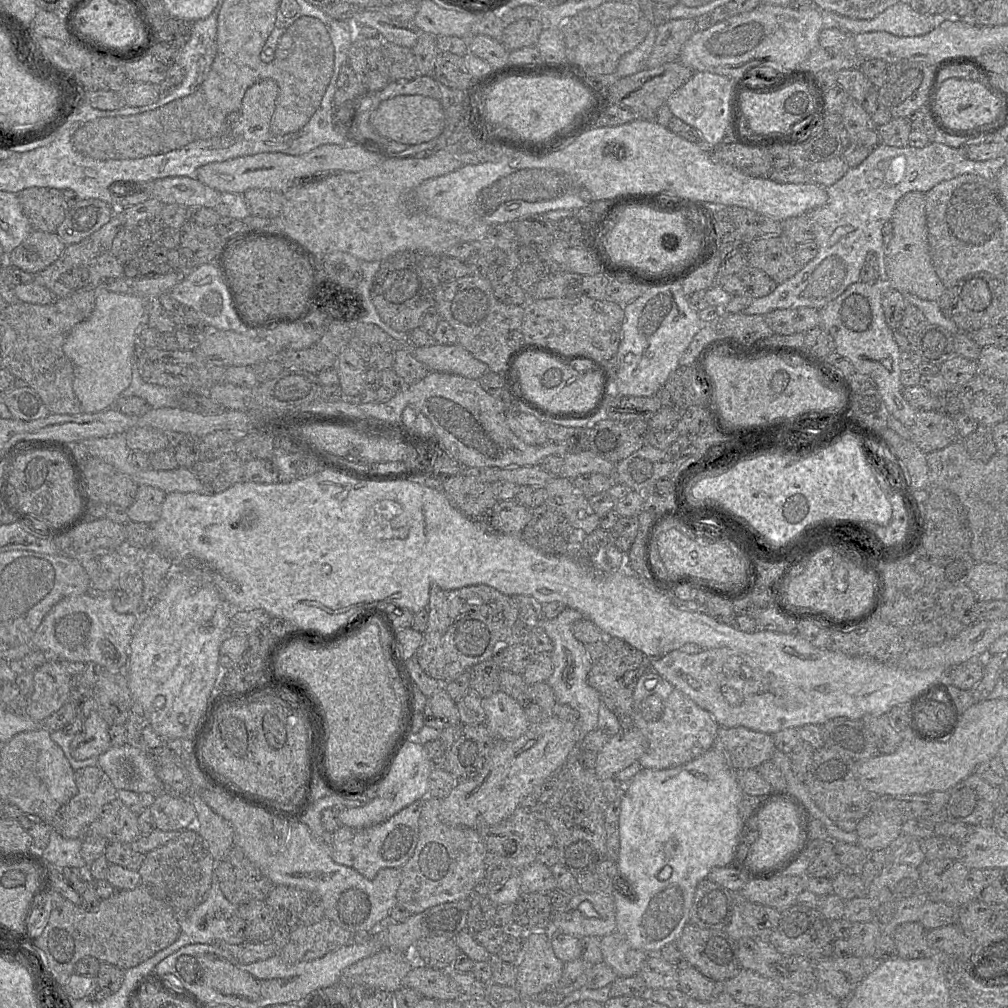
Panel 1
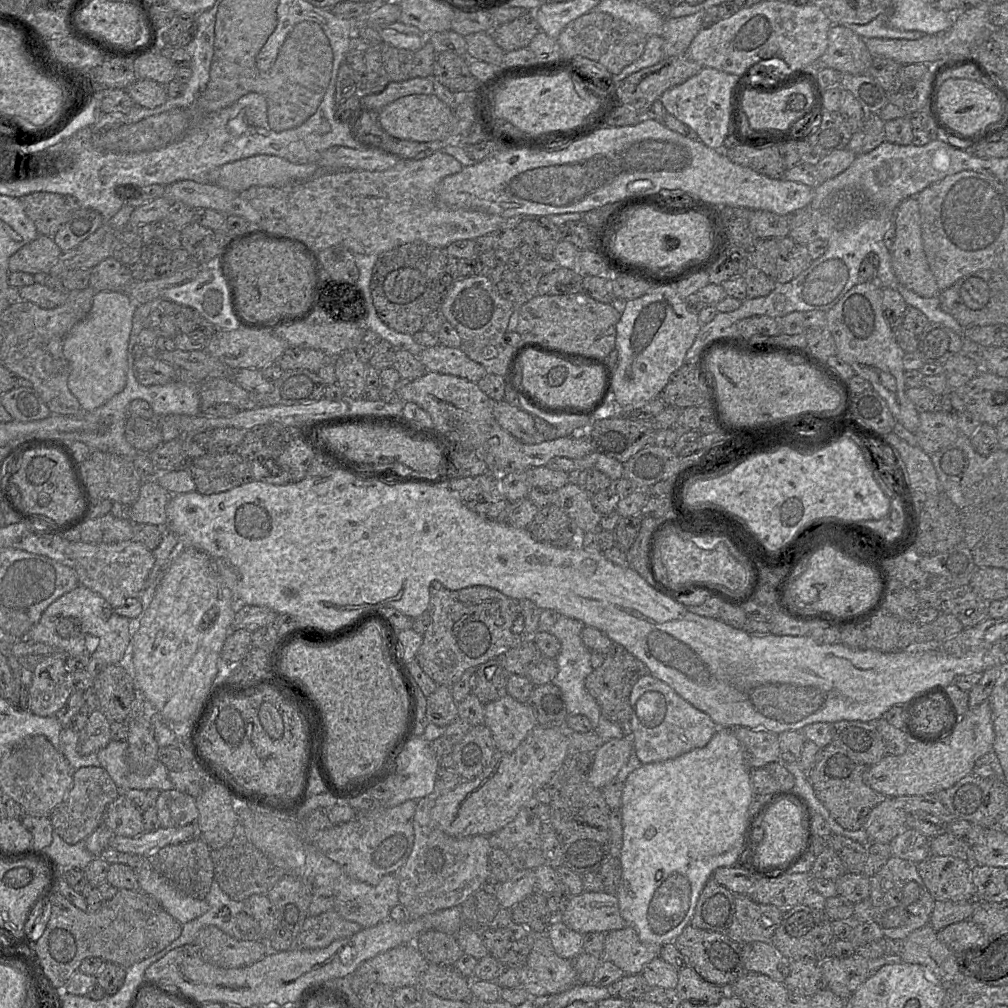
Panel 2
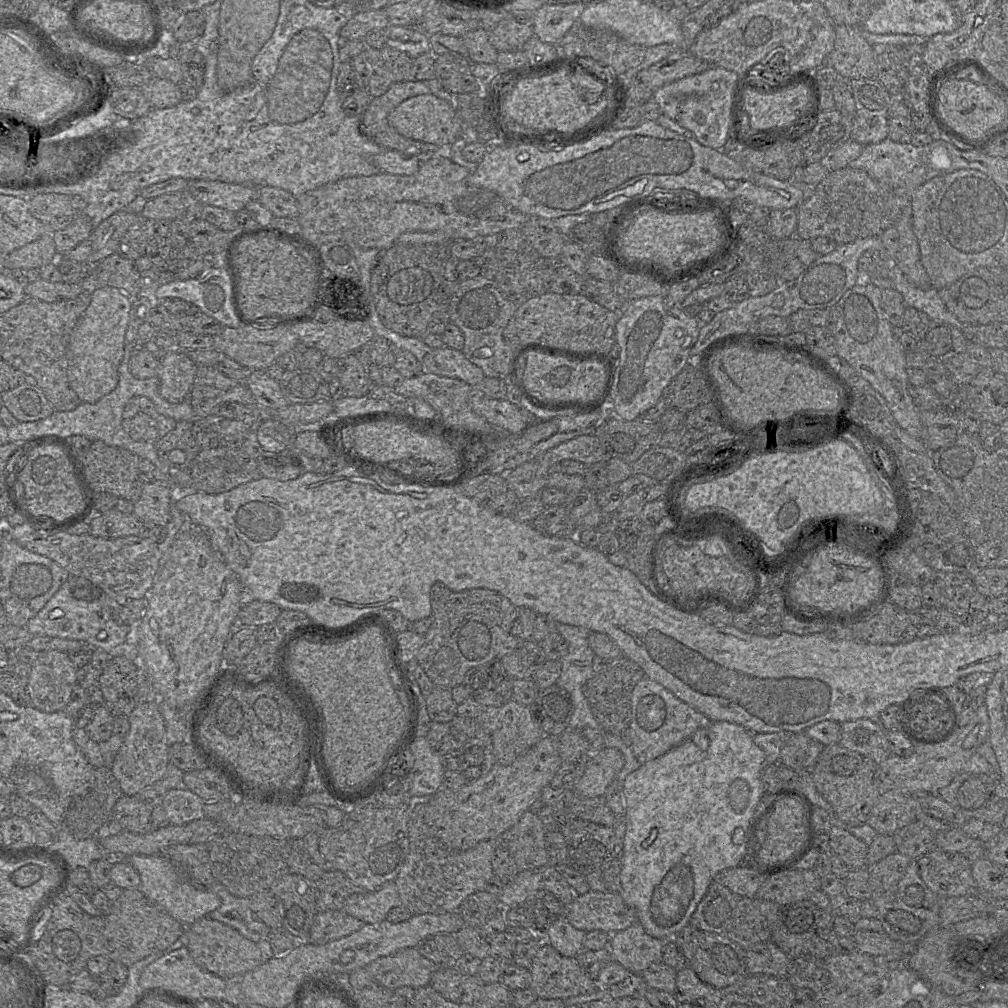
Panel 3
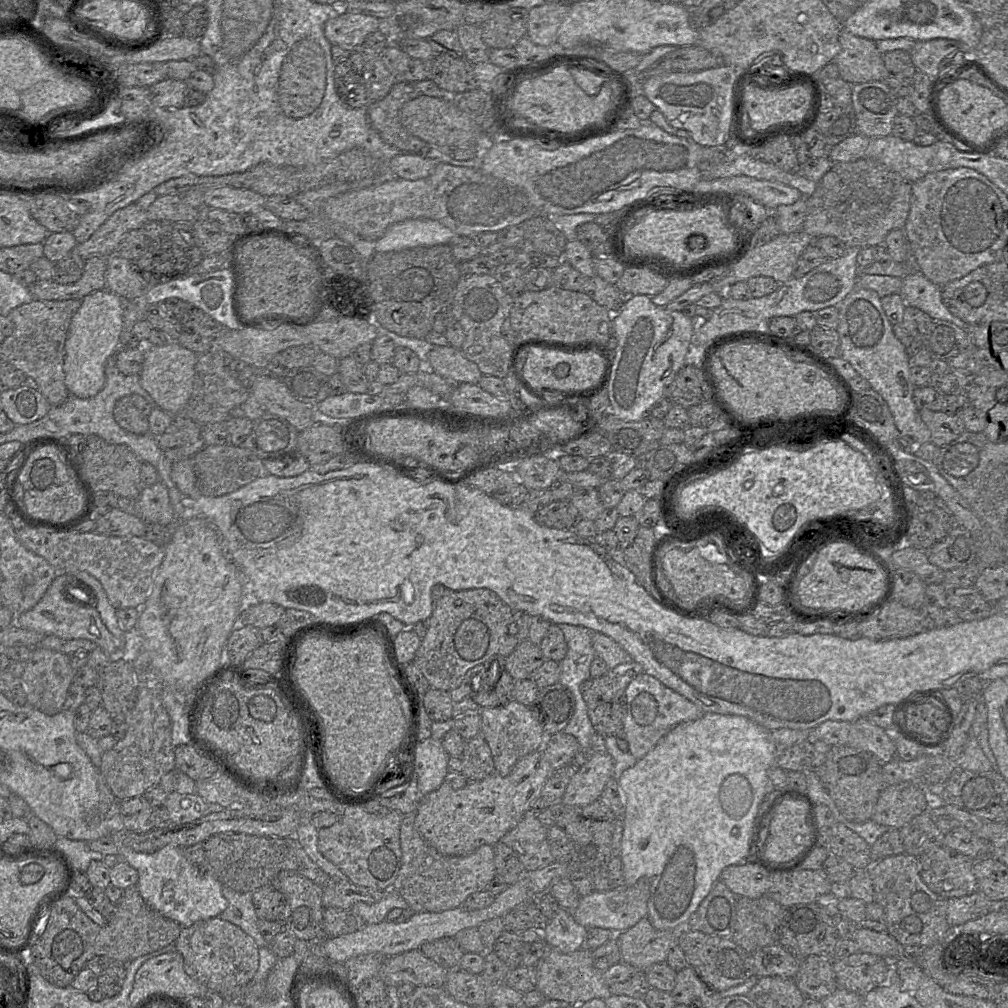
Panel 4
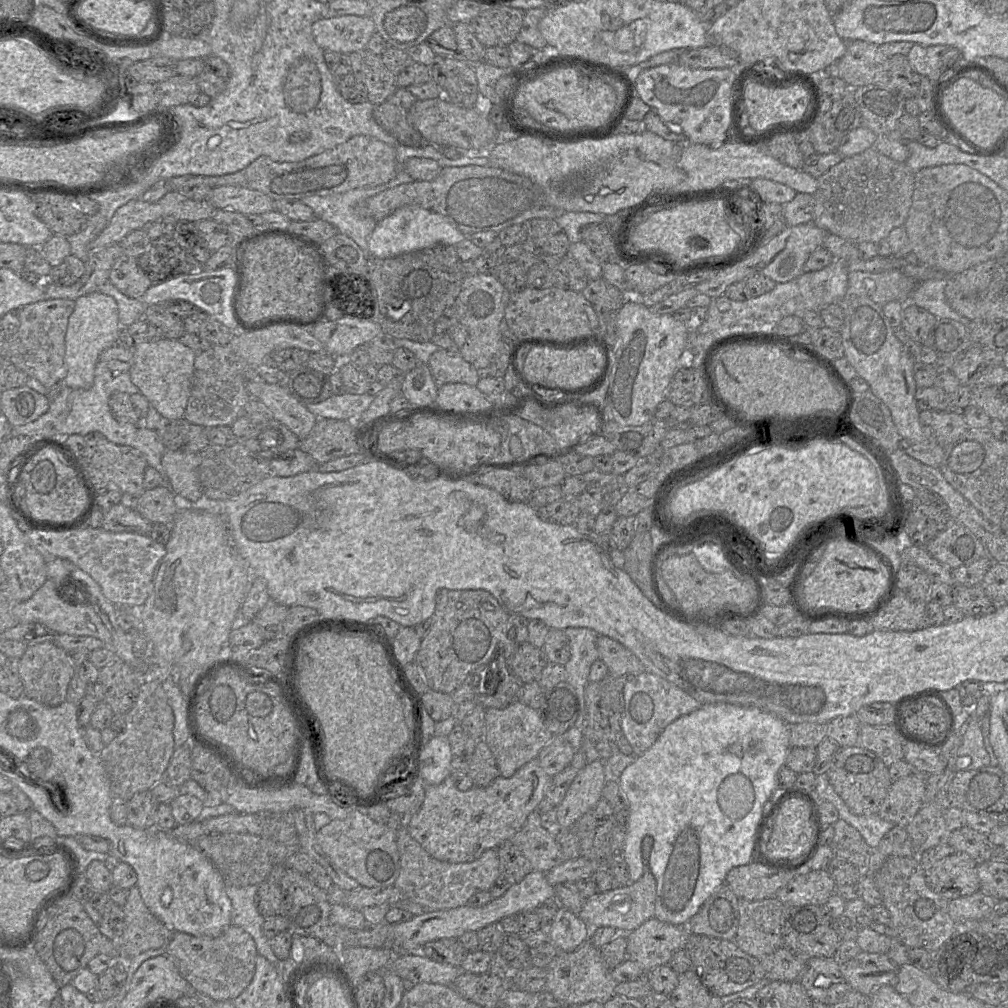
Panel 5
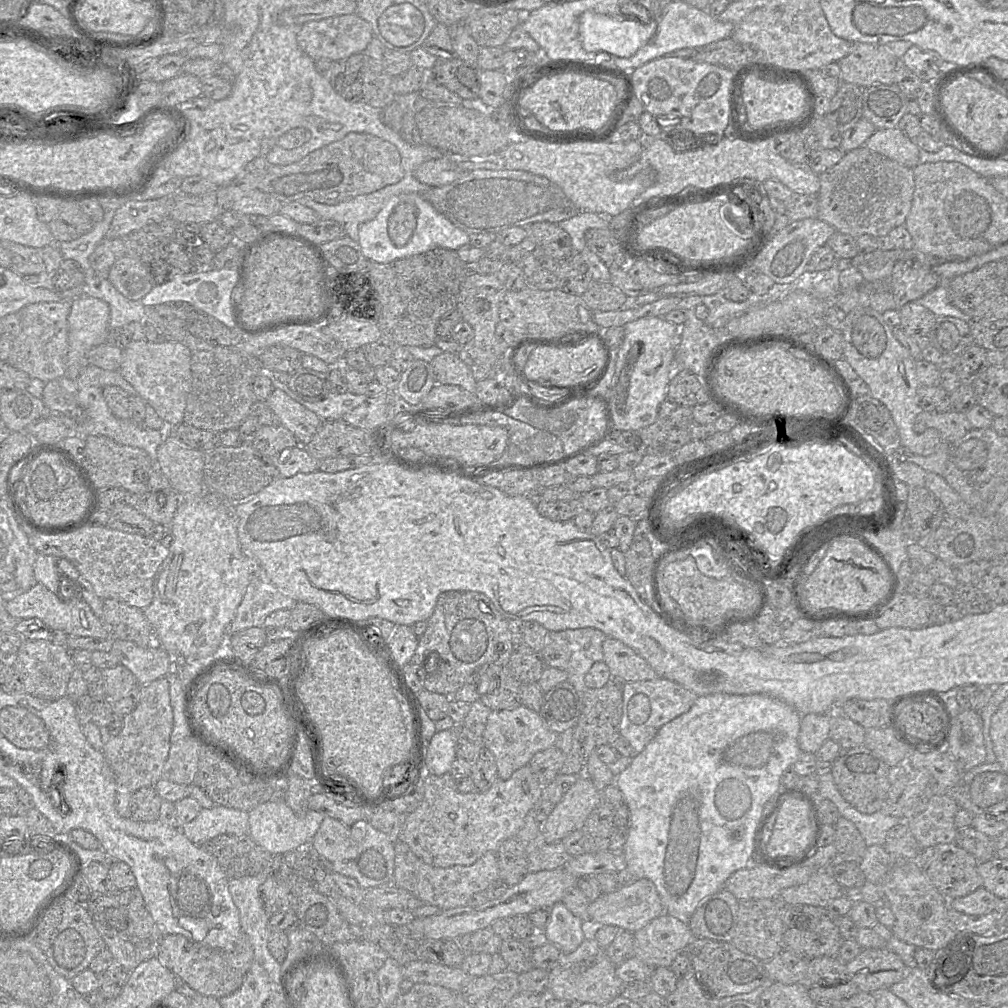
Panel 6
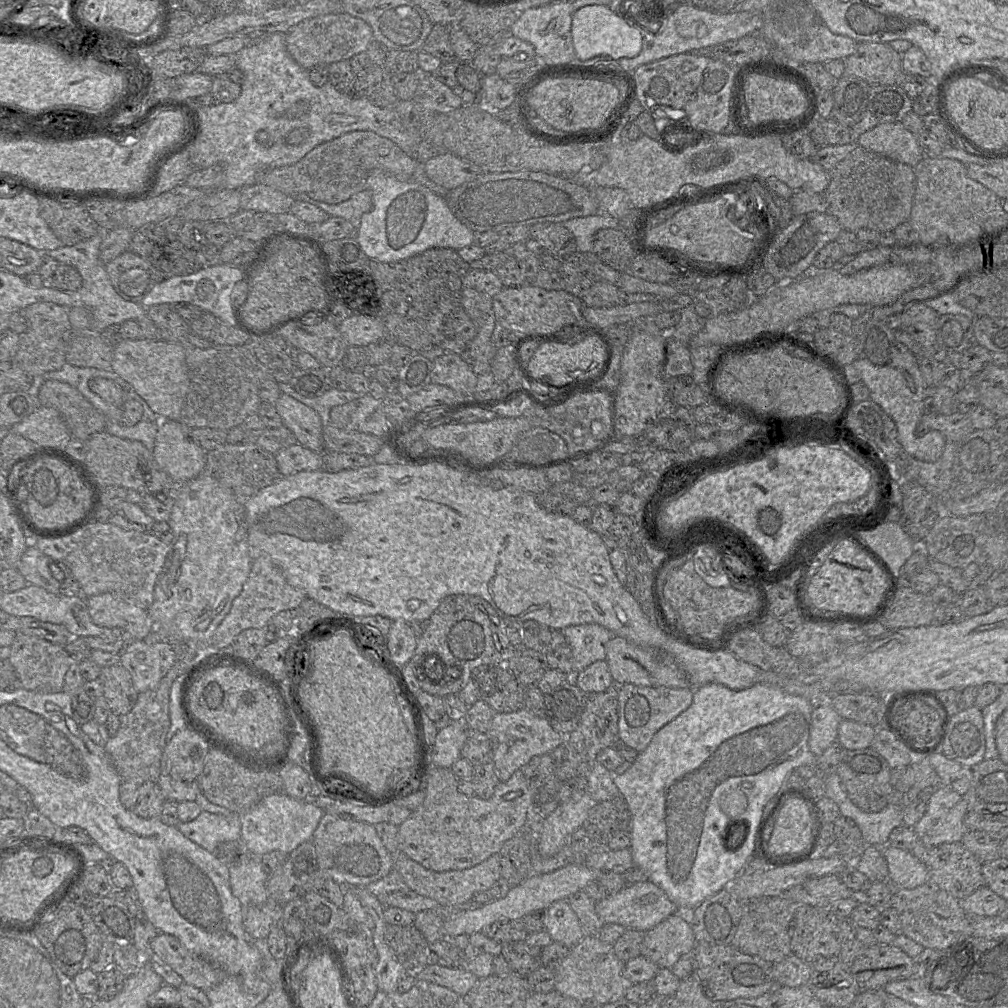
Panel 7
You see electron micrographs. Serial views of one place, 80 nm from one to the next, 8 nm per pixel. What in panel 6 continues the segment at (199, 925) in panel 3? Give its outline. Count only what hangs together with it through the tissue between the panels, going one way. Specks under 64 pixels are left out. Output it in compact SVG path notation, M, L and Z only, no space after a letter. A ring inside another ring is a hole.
M243 932L231 950L201 945L181 934L165 934L156 944L156 957L163 966L199 994L221 998L233 993L242 985L254 962L254 951Z

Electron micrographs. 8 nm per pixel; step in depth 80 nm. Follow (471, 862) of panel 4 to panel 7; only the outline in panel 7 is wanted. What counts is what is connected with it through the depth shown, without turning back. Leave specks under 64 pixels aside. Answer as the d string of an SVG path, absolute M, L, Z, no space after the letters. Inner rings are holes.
M403 852L394 857L394 868L405 884L414 892L435 900L439 905L461 905L466 903L475 894L487 892L501 878L501 865L498 855L492 855L482 863L462 870L436 872L426 869L421 864L409 858Z

